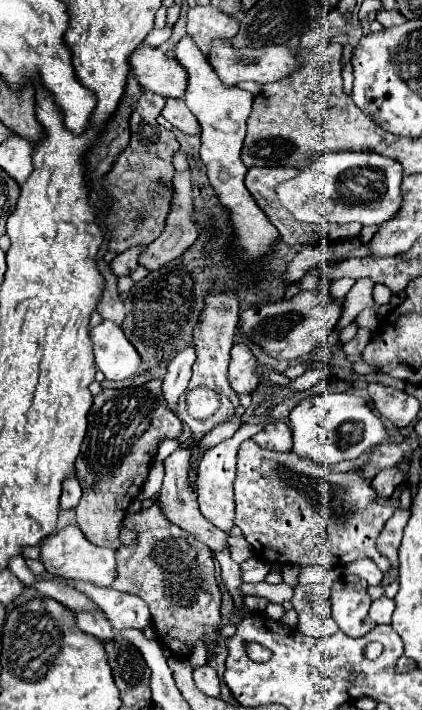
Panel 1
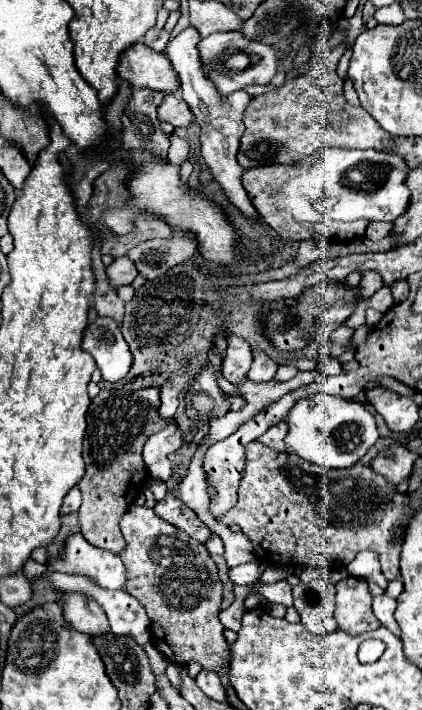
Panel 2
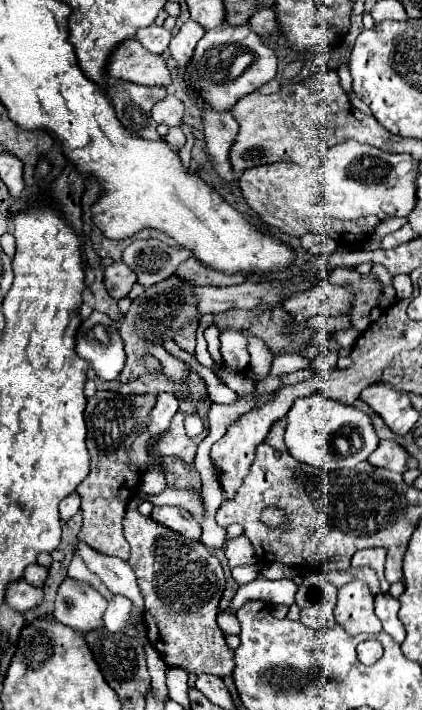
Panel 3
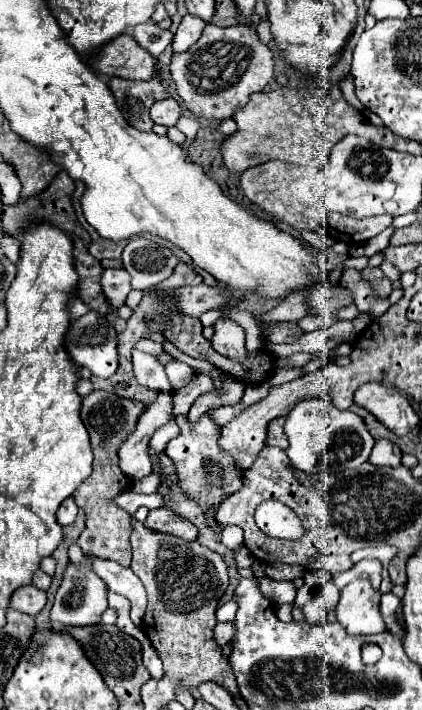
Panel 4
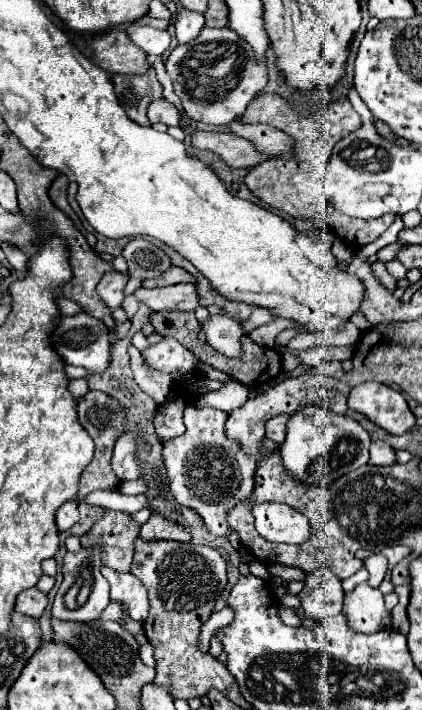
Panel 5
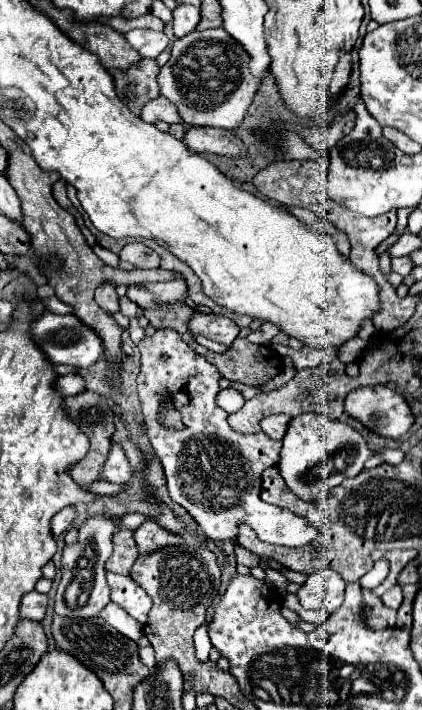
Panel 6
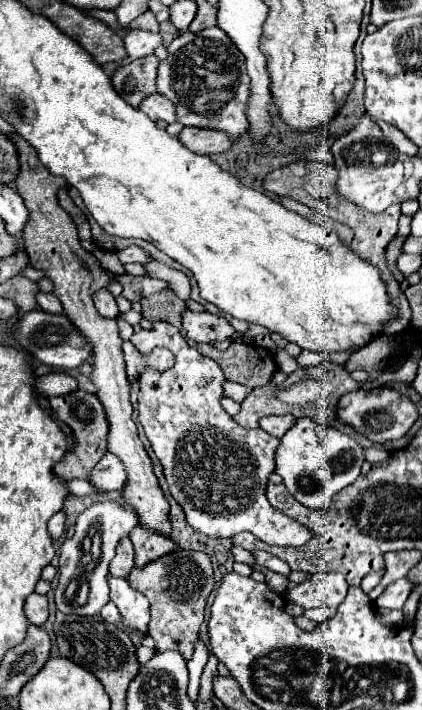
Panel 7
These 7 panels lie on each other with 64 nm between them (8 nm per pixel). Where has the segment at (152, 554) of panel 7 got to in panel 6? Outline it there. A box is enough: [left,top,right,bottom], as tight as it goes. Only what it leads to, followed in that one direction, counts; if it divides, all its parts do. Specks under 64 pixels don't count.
[134,520,184,554]

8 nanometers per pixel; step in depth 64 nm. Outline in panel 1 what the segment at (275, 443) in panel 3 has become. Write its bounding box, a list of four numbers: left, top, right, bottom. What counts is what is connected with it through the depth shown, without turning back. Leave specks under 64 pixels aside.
[254,420,292,452]

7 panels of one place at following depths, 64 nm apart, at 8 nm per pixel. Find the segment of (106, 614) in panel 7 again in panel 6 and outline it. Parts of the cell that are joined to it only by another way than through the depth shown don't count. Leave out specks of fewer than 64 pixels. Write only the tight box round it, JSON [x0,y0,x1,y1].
[100,602,144,642]

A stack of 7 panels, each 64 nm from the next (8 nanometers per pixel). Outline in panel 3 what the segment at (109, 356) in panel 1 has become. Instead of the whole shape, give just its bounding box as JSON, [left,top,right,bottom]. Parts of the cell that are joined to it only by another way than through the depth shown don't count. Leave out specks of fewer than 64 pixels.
[76,312,126,380]

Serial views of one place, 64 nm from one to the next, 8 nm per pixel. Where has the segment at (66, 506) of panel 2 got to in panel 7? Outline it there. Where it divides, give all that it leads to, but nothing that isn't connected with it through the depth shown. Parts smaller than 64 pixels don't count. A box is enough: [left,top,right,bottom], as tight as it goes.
[48,510,66,540]

